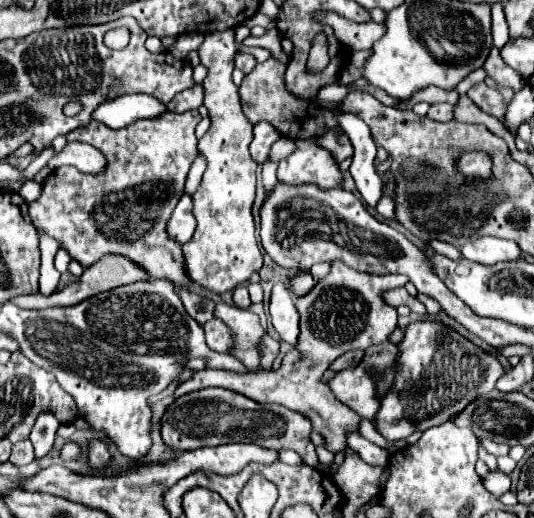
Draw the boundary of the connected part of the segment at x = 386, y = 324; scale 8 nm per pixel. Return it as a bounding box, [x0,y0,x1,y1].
[174,260,408,452]

